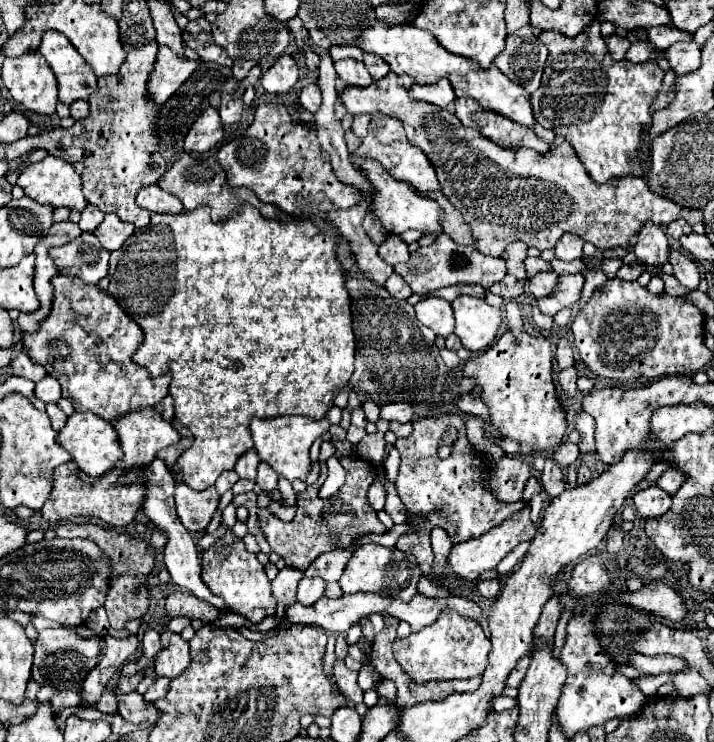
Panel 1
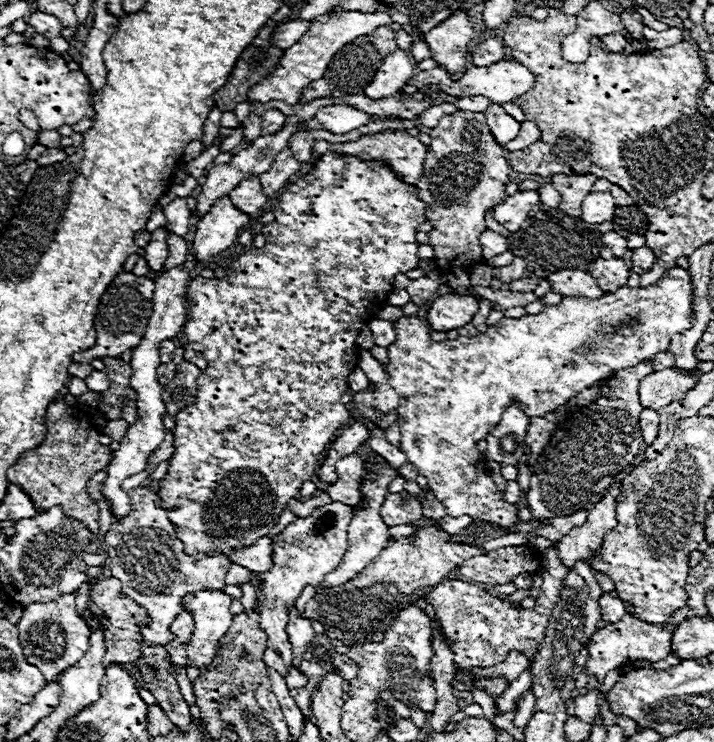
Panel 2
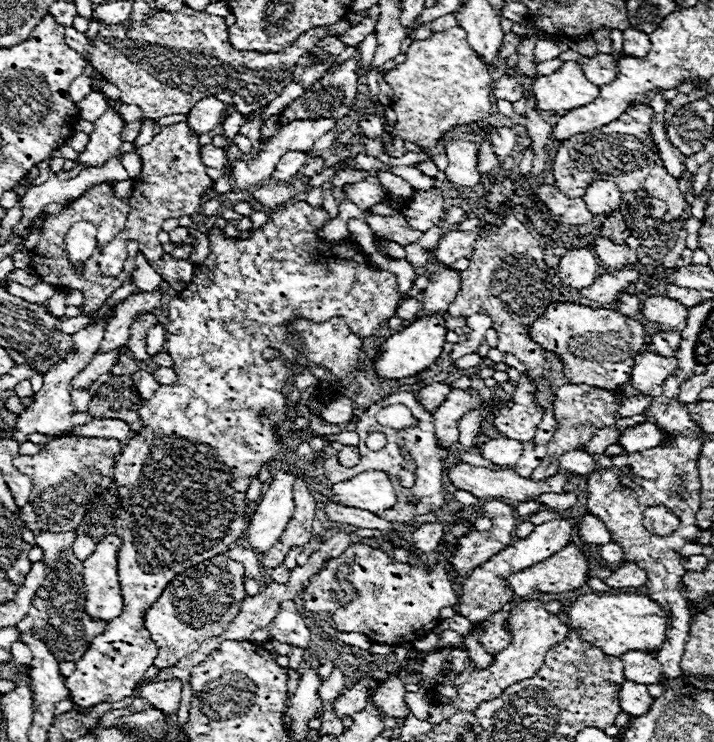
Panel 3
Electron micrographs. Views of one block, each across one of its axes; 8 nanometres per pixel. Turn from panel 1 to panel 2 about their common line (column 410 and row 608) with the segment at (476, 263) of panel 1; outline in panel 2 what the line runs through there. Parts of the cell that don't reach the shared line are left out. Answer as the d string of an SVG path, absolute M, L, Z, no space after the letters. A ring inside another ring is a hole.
M332 502L316 508L308 518L296 518L290 522L280 534L272 538L276 552L276 568L270 572L262 572L260 588L256 588L254 608L260 614L260 628L268 636L268 644L264 650L264 662L278 670L282 676L288 674L288 666L292 666L292 648L286 634L288 626L288 608L294 606L300 592L306 586L318 586L324 580L324 574L338 568L346 548L348 548L348 524L352 520L352 508L340 502Z

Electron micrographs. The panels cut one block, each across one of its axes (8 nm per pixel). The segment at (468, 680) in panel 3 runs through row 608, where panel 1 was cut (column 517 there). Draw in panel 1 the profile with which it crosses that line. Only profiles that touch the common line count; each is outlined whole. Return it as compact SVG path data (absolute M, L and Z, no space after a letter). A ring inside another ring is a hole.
M528 503L520 512L512 514L510 518L504 520L504 524L492 528L492 532L486 532L484 536L478 536L478 538L472 538L464 544L456 544L452 546L452 552L450 552L450 568L454 574L466 578L466 580L476 580L480 572L484 570L494 570L500 560L504 556L508 556L520 542L528 542L534 538L538 526L530 520L530 503Z

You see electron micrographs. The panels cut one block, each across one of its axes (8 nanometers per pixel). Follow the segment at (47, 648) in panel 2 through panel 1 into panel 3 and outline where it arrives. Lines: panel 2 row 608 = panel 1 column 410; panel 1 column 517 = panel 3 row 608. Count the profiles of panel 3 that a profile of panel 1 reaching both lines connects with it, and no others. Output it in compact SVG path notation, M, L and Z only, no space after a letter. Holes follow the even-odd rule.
M110 534L106 538L102 538L94 550L94 554L84 560L84 572L82 572L82 580L84 580L84 594L86 594L86 612L88 616L100 620L100 622L110 622L116 616L120 616L122 608L124 608L124 600L120 594L120 584L118 584L118 564L116 564L116 554L118 554L118 546L120 546L120 538L116 534Z

